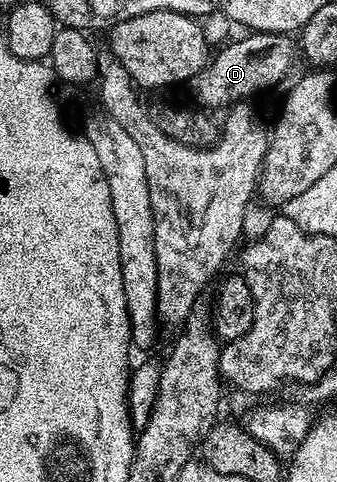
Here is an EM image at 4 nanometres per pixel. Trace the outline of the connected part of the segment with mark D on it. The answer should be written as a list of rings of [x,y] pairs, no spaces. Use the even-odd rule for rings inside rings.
[[[252,32],[244,35],[248,36],[226,45],[217,56],[213,55],[208,61],[208,67],[196,77],[195,103],[201,109],[224,110],[240,101],[251,101],[251,96],[256,96],[259,92],[282,83],[288,75],[293,75],[292,67],[296,64],[296,56],[298,60],[298,44],[291,35],[278,32]]]

